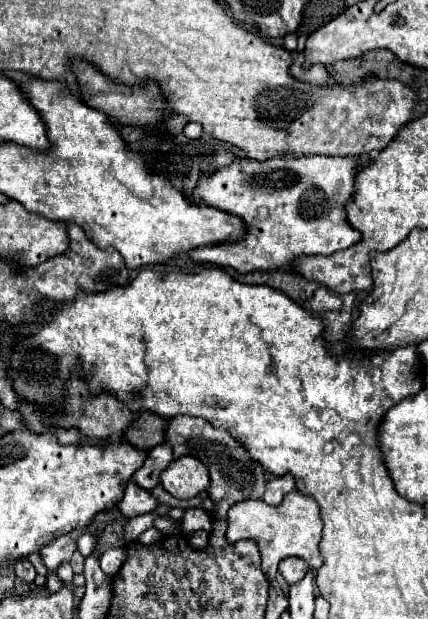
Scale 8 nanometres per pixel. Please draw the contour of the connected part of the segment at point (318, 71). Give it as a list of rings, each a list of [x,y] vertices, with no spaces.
[[[295,53],[293,55],[293,63],[289,67],[291,75],[297,81],[303,81],[307,85],[317,85],[317,87],[323,87],[323,89],[327,89],[331,85],[331,77],[327,75],[327,69],[323,65],[313,65],[309,71],[303,71],[301,61],[303,61],[303,57],[299,57],[299,53]]]

